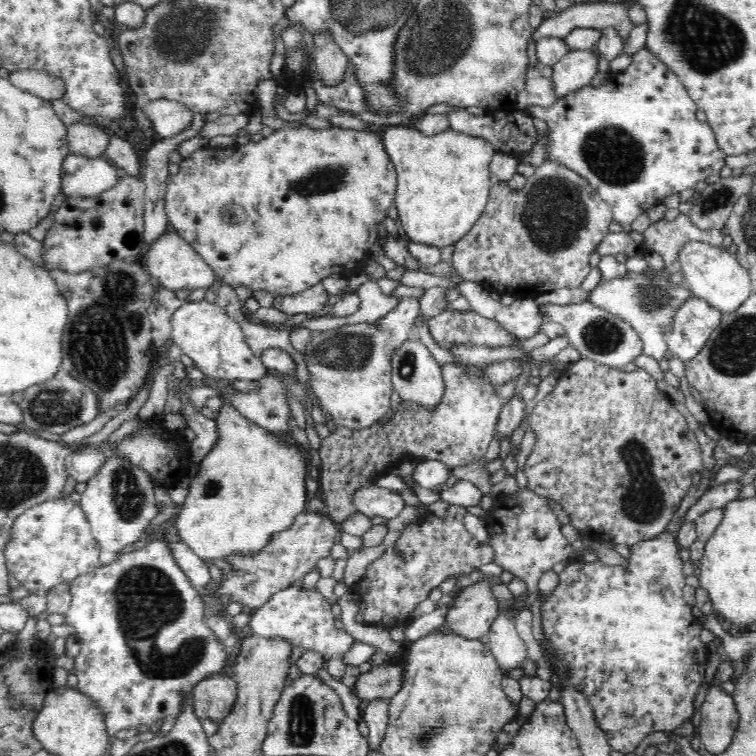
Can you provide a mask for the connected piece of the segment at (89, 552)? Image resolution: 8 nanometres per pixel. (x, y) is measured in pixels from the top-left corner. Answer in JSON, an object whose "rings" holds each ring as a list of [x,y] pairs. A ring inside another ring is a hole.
{"rings":[[[52,499],[26,510],[14,522],[14,540],[6,548],[6,566],[9,577],[20,582],[21,592],[42,594],[48,587],[60,584],[62,580],[73,580],[84,573],[91,573],[98,562],[100,544],[90,531],[83,512],[76,502],[67,499]]]}

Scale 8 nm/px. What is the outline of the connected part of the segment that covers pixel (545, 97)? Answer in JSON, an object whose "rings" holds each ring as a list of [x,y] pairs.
{"rings":[[[529,66],[525,87],[518,96],[516,103],[519,108],[526,108],[529,105],[540,106],[542,110],[550,110],[556,103],[557,95],[553,82],[544,78],[538,67]]]}

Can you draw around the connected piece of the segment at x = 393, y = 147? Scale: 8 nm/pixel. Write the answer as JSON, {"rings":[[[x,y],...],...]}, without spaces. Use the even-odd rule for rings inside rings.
{"rings":[[[392,125],[383,129],[383,135],[383,147],[398,173],[395,204],[407,238],[440,248],[454,244],[472,226],[490,194],[489,164],[495,153],[494,147],[482,137],[458,131],[452,125],[434,134],[426,134],[415,125]]]}

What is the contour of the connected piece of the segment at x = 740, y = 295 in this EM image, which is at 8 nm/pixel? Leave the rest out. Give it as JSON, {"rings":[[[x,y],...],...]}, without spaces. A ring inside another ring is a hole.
{"rings":[[[689,240],[683,242],[678,249],[679,271],[683,275],[683,286],[691,297],[700,298],[722,313],[732,312],[744,299],[752,294],[746,271],[729,250],[722,250],[718,243],[707,240]]]}

